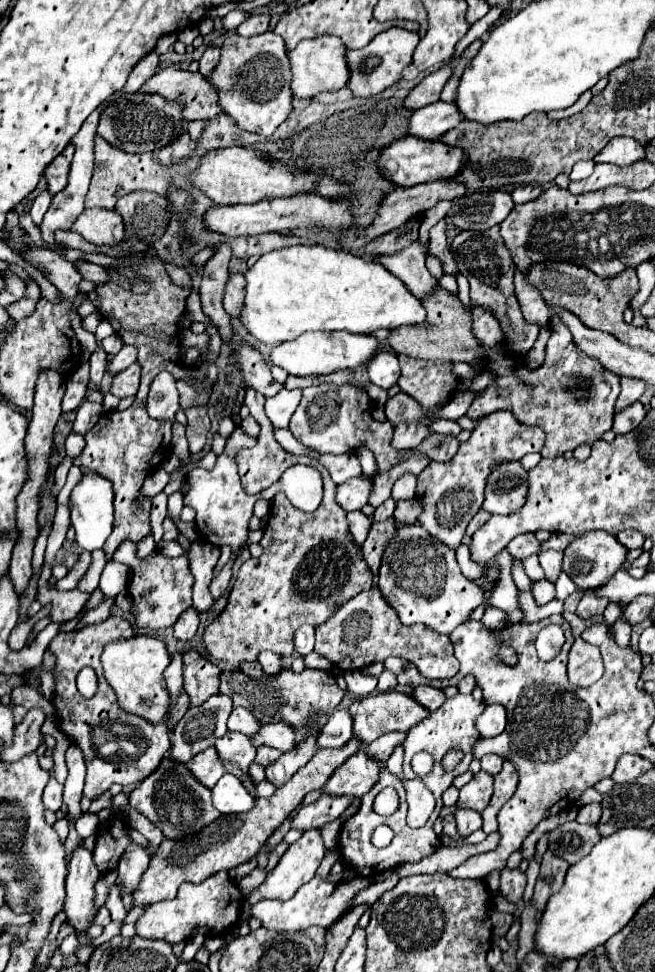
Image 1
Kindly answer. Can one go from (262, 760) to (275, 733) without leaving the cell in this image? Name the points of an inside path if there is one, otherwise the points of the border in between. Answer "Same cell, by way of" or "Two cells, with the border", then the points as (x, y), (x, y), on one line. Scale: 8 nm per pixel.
Two cells, with the border (256, 747), (265, 745), (280, 750), (280, 753)

